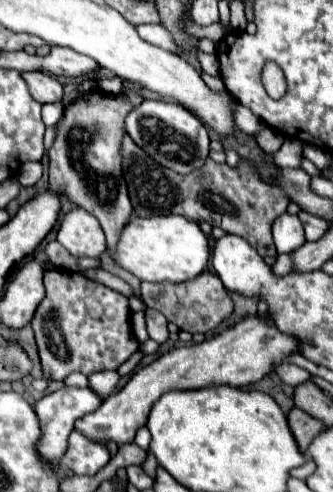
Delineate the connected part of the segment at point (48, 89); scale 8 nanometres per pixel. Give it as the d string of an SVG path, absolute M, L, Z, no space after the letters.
M28 72L22 74L22 78L26 80L30 94L34 100L38 100L40 104L52 104L52 102L60 102L62 94L64 94L64 84L58 82L56 78L44 74L44 72Z

